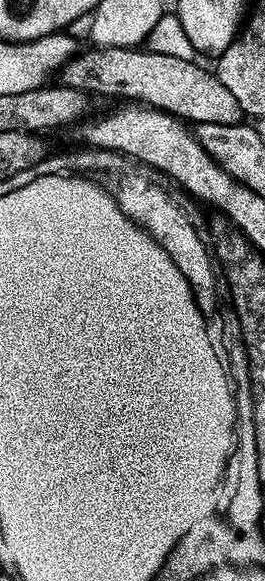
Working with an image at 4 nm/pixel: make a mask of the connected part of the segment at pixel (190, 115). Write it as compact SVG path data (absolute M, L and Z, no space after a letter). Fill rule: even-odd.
M102 46L90 49L82 49L61 67L60 85L81 90L88 96L102 94L105 98L152 106L154 110L164 110L189 124L235 125L242 121L239 100L235 100L223 80L219 80L212 69L204 70L191 59L180 58L180 53L164 54L156 48Z

